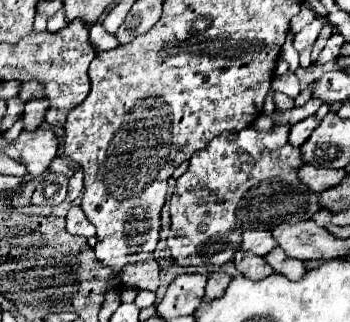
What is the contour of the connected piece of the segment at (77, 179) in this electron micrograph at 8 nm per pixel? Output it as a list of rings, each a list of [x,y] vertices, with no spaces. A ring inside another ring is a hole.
[[[77,170],[75,176],[69,180],[69,192],[67,192],[67,202],[73,202],[83,190],[83,170]]]

